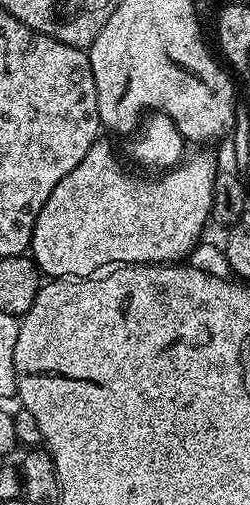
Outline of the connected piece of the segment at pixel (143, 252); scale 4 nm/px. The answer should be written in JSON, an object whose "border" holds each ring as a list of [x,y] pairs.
{"border":[[[105,140],[94,142],[92,148],[88,148],[84,160],[80,160],[80,164],[76,164],[76,168],[72,168],[72,172],[68,172],[68,176],[64,176],[64,180],[60,180],[60,184],[56,184],[56,188],[52,188],[52,196],[48,196],[44,208],[40,208],[40,216],[36,216],[29,253],[32,255],[38,269],[42,271],[47,279],[57,280],[59,278],[89,278],[105,271],[107,268],[117,267],[119,264],[123,266],[145,266],[147,264],[181,263],[203,237],[202,229],[205,228],[206,222],[208,226],[208,223],[211,221],[212,184],[214,183],[214,175],[216,173],[213,160],[205,158],[202,154],[196,155],[187,166],[186,164],[187,162],[159,173],[157,175],[159,178],[133,178],[132,175],[125,174],[122,171],[122,166],[118,163],[118,158],[114,155],[113,148]]]}

